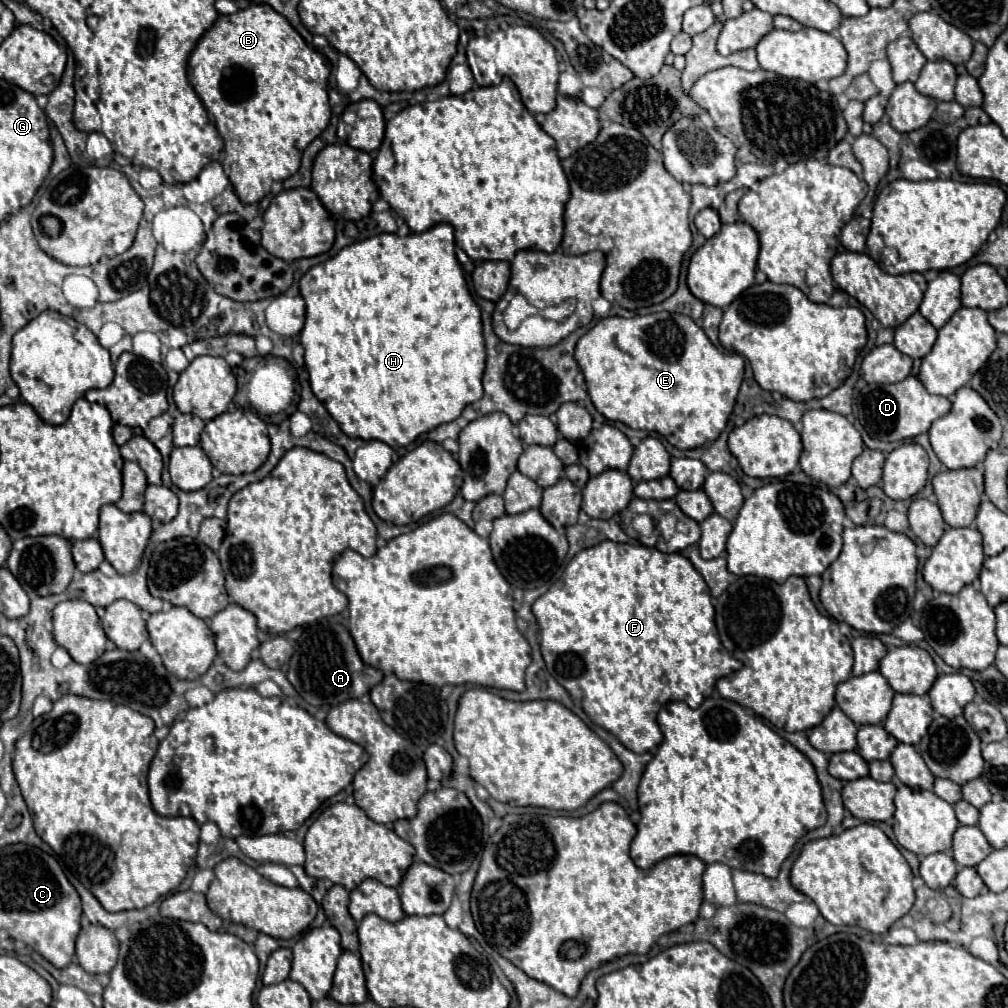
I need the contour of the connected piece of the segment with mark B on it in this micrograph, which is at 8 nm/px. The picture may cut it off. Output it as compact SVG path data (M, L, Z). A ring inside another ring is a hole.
M255 5L255 7L247 7L243 11L237 11L233 15L219 15L219 19L213 23L213 27L199 39L197 47L193 49L191 57L189 57L189 67L187 67L187 77L189 77L189 83L193 85L193 89L197 91L197 95L201 97L205 109L213 115L215 119L215 125L225 141L225 147L223 147L223 157L221 157L221 165L231 181L231 185L235 187L235 193L237 197L241 199L241 203L257 203L261 201L271 185L275 181L285 181L287 177L291 177L293 173L297 173L299 165L301 165L301 155L305 151L305 147L315 139L319 137L325 127L329 125L329 119L331 119L331 105L329 105L329 97L327 97L327 81L329 81L329 73L331 73L331 67L329 67L329 61L315 49L311 49L303 37L289 25L289 21L279 15L273 7L269 5Z

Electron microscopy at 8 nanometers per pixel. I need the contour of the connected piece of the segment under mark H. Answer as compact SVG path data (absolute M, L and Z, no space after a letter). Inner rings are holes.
M439 223L423 233L411 233L407 237L399 237L395 233L381 233L365 241L357 241L349 247L343 247L335 257L311 267L301 277L299 289L301 289L301 297L307 303L307 317L305 317L305 327L301 331L301 345L305 349L305 365L309 371L311 389L315 397L331 413L331 417L339 423L341 431L347 433L349 437L359 437L365 441L377 439L387 443L393 449L405 447L413 443L419 435L435 429L437 425L455 421L469 403L475 403L483 397L481 377L485 371L485 341L481 333L481 311L467 289L463 269L455 254L455 247L453 227L447 223Z

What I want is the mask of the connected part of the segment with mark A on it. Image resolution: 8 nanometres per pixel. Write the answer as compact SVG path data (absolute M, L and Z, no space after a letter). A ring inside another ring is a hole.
M317 621L305 627L301 637L293 645L295 645L295 653L293 659L289 661L287 679L309 705L321 707L323 703L327 703L335 707L347 699L359 699L383 679L381 671L361 661L351 633L339 623ZM323 655L327 655L325 663L323 661L319 663L319 657Z

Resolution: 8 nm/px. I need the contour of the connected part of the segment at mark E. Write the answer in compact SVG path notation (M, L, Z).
M669 311L637 315L631 319L599 319L595 327L577 341L575 359L585 375L587 393L601 415L609 421L621 421L631 429L655 431L677 449L695 449L707 441L715 441L721 435L733 411L745 371L741 355L719 353L693 319Z

